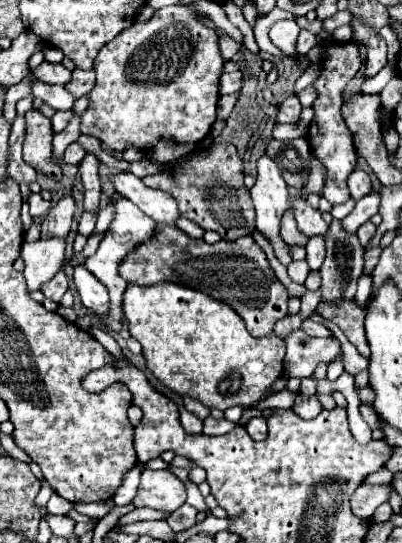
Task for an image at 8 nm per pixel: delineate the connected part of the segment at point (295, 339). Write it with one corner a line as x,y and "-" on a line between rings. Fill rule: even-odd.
302,329
292,331
286,337
286,359
284,359
284,377
312,377
318,363
330,363
340,353
338,339
320,339
320,337
308,337

